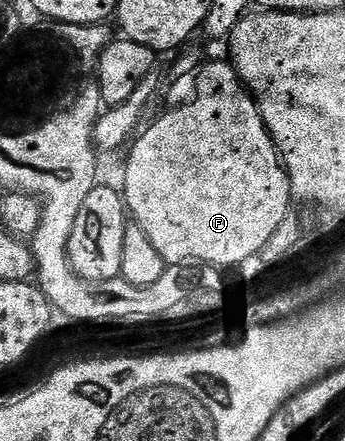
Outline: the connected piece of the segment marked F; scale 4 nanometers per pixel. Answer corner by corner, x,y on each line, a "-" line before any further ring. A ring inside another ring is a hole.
223,59
223,61
211,62
208,60
199,69
194,81
195,98
188,105
183,105
180,109
169,110
164,117
157,118
151,126
148,124
134,138
133,144
130,146
130,149
132,148
131,154
127,157
127,166
123,169
121,192
130,220
139,225
141,231
145,231
145,235
149,235
153,247
157,247
157,255
161,255
161,259
167,262
168,266
186,266
188,263
199,263
195,261
204,261
207,265
231,265
231,267
237,267
242,261
249,259
249,255
257,255
257,251
261,251
261,247
265,247
265,243
269,243
269,239
273,239
273,235
281,228
283,222
288,220
290,213
287,212
290,211
291,205
293,206
291,181
287,177
287,169
283,166
283,158
279,155
275,140
267,133
267,128
261,119
261,111
257,107
255,98
252,97
247,86
240,81
237,71
231,66
230,60

